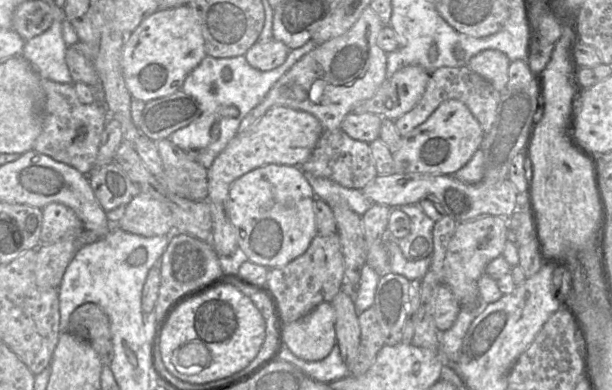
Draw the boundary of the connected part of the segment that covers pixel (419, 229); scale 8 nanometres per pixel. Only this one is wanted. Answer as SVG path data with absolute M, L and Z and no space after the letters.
M418 204L390 208L399 208L411 220L410 233L397 240L403 256L410 261L431 257L434 250L433 228L435 221L430 219Z

